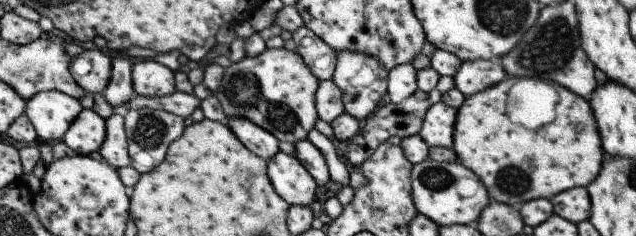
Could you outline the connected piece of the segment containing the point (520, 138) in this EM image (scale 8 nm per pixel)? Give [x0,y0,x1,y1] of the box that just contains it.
[451,77,604,208]

